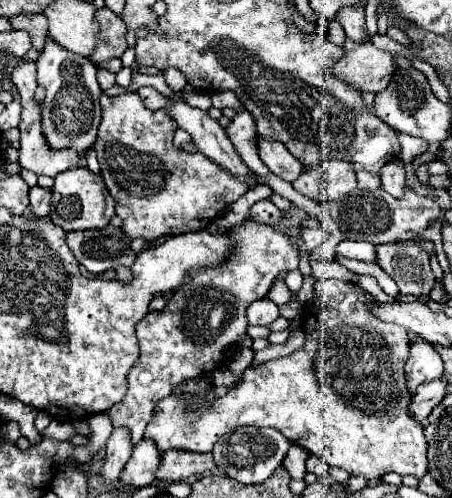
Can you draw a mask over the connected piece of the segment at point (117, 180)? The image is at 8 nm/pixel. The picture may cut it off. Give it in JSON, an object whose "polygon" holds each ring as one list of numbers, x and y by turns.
{"polygon":[[126,92,118,96,100,96,102,122,98,126,96,152,100,162,100,174,112,198,116,200,116,214,124,220,122,230,128,238,156,240,160,236,178,236,184,232,202,230,212,224,232,202,236,202,250,188,246,182,234,178,218,164,210,162,200,152,186,152,172,144,178,124,168,116,166,110,148,110,136,92]]}

